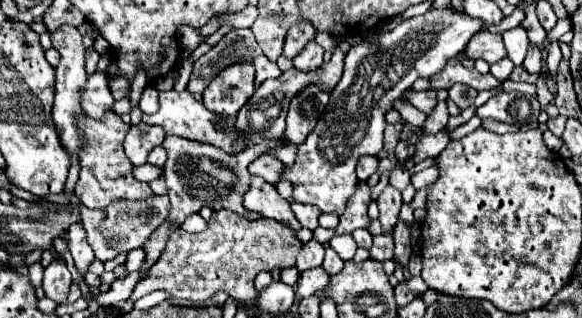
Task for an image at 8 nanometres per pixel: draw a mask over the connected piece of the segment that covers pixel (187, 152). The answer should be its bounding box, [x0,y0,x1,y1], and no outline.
[139,135,289,281]

